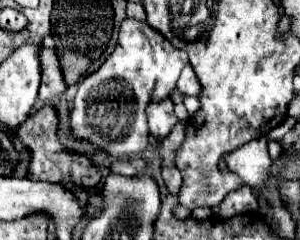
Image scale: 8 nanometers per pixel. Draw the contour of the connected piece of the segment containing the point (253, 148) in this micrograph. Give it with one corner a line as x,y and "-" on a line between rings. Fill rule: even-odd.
257,137
239,149
225,153
223,161
227,169
241,177
241,181
249,187
255,187
259,183
265,183
269,179
271,169
271,157
267,153
267,137

